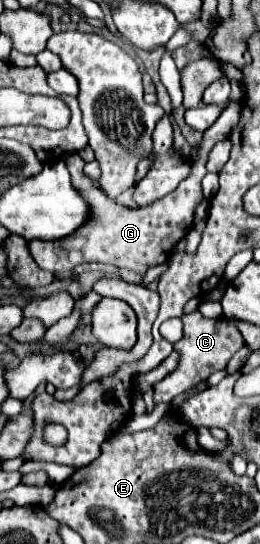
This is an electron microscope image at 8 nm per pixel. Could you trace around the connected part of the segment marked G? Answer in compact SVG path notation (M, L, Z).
M233 102L231 106L227 106L221 112L217 122L209 130L205 130L205 136L201 142L201 156L193 164L191 176L187 176L175 192L167 194L165 198L161 198L145 208L129 210L129 208L115 204L113 200L107 200L107 196L93 184L93 180L83 174L83 166L85 166L83 158L79 154L65 156L63 160L71 172L71 182L75 184L75 188L79 188L79 192L83 192L83 198L87 200L87 204L91 204L91 220L87 220L87 224L83 224L83 228L79 228L79 232L73 232L71 236L65 236L63 240L29 240L29 252L31 252L33 260L43 270L49 270L53 274L69 272L83 262L105 262L105 264L113 264L117 268L129 268L129 270L137 272L139 276L145 276L147 268L165 262L171 256L175 244L181 238L185 238L185 234L191 230L193 210L203 198L201 180L207 172L205 170L207 154L215 142L229 136L231 128L237 124L237 120L239 120L239 102Z

